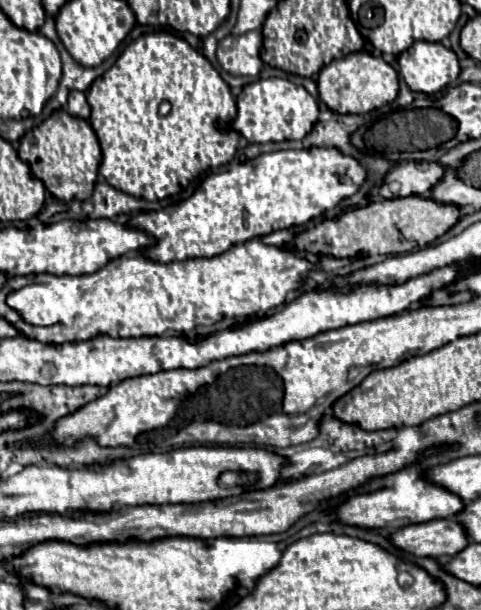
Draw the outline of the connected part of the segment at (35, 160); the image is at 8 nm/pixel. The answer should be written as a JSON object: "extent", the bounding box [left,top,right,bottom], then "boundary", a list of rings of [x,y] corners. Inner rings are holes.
{"extent":[18,109,102,201],"boundary":[[[64,109],[54,111],[42,125],[28,131],[20,139],[18,155],[30,165],[30,171],[44,187],[60,201],[86,201],[92,197],[94,183],[98,177],[98,165],[102,159],[100,143],[88,121],[66,113]]]}

